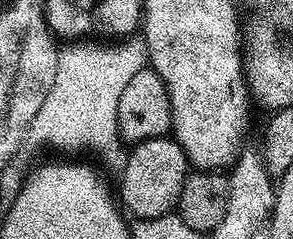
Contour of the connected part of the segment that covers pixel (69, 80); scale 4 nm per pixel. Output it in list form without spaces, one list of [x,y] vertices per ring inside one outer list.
[[[139,42],[121,50],[83,47],[87,46],[71,46],[67,51],[60,51],[57,95],[53,102],[37,110],[37,118],[33,118],[27,140],[35,144],[49,144],[53,148],[92,144],[95,148],[103,148],[105,159],[118,161],[121,137],[117,126],[117,102],[121,102],[121,93],[125,91],[125,85],[133,78],[133,74],[144,68],[145,48]]]

